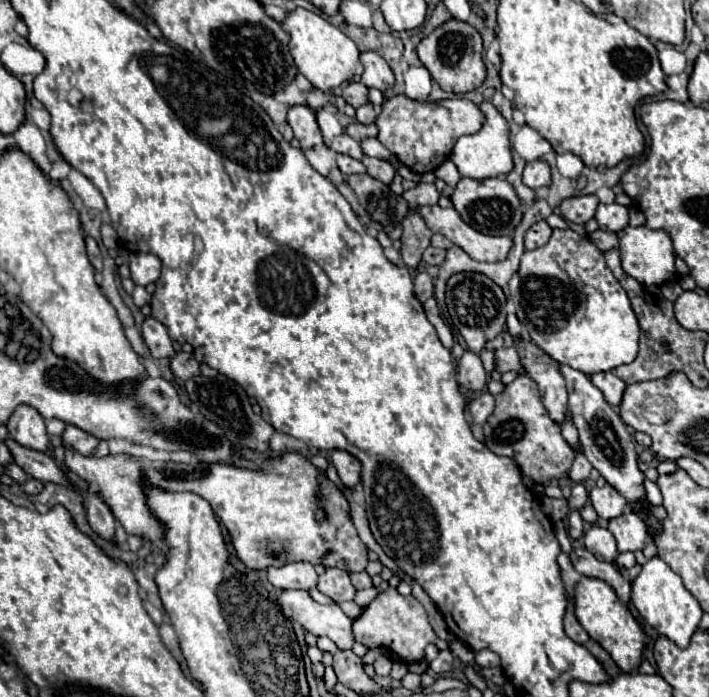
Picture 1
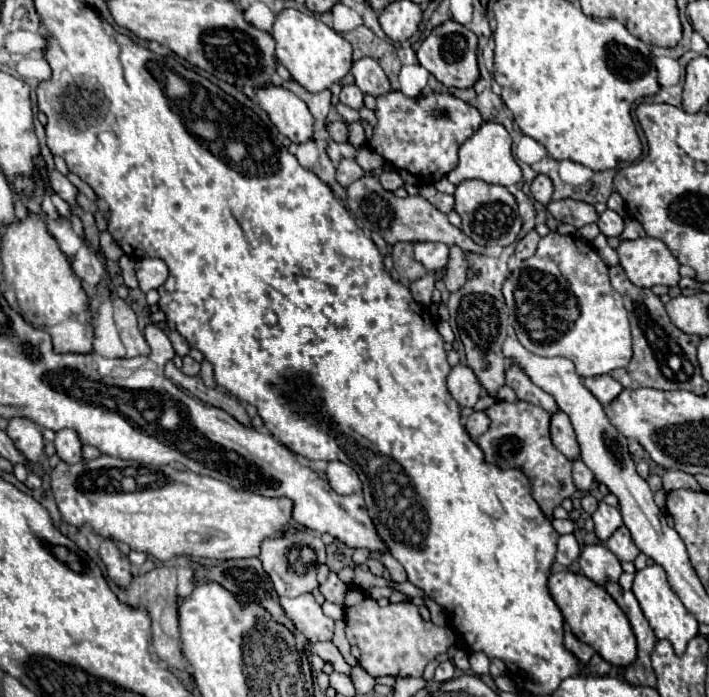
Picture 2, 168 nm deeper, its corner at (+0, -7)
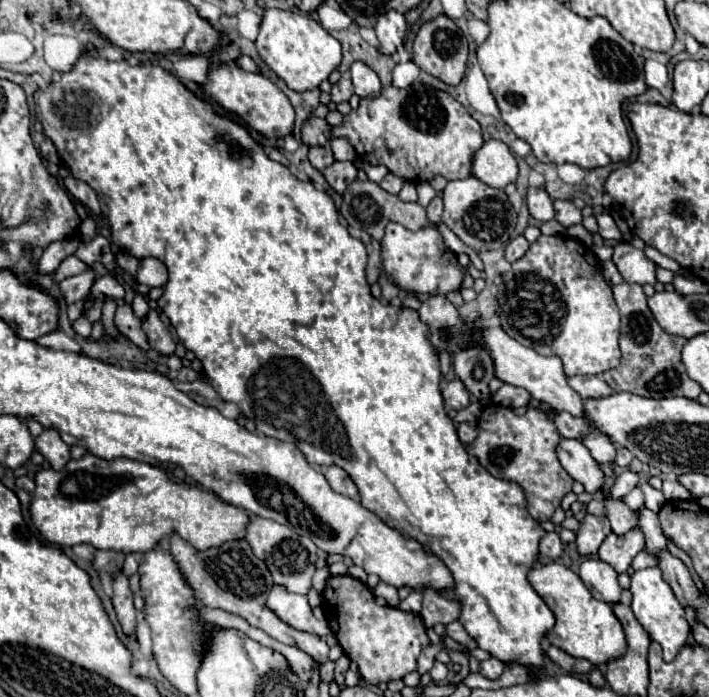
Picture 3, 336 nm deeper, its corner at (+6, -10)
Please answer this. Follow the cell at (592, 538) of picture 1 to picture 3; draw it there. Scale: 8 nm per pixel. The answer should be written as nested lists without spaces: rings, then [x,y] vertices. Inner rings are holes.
[[[587,557],[579,565],[579,577],[595,599],[605,601],[609,605],[619,601],[621,587],[617,583],[617,571],[609,563],[597,557]]]

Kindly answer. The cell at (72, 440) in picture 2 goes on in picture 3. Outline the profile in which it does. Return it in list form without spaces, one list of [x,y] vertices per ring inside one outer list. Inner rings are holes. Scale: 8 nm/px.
[[[45,429],[45,431],[37,437],[35,447],[37,447],[37,451],[51,463],[51,467],[53,467],[55,471],[61,471],[61,469],[67,465],[67,461],[71,459],[71,457],[69,457],[71,447],[61,441],[61,437],[57,435],[57,431]]]

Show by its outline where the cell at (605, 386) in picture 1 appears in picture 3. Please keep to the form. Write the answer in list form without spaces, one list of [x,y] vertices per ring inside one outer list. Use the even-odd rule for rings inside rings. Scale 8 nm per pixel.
[[[597,375],[593,377],[569,377],[569,385],[583,397],[583,399],[597,399],[597,397],[609,397],[613,389]]]

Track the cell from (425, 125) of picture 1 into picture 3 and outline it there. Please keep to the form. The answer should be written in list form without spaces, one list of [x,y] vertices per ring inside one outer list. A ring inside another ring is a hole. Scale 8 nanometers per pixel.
[[[413,83],[413,87],[387,87],[375,99],[363,99],[343,125],[333,127],[333,137],[347,137],[359,159],[371,165],[385,165],[393,175],[423,183],[435,175],[445,179],[465,179],[471,175],[473,151],[481,147],[481,127],[467,109],[445,91]]]

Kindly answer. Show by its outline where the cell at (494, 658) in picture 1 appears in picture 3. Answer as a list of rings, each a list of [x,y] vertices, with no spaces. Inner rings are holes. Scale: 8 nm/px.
[[[487,659],[481,661],[481,675],[489,677],[489,679],[497,679],[505,669],[505,663],[501,663],[499,659]]]

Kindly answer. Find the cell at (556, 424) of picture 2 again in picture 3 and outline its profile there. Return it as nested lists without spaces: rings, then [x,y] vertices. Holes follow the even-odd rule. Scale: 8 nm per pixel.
[[[563,437],[557,445],[557,457],[563,469],[579,483],[583,483],[585,491],[599,491],[603,483],[603,471],[589,455],[587,447],[579,439]]]

